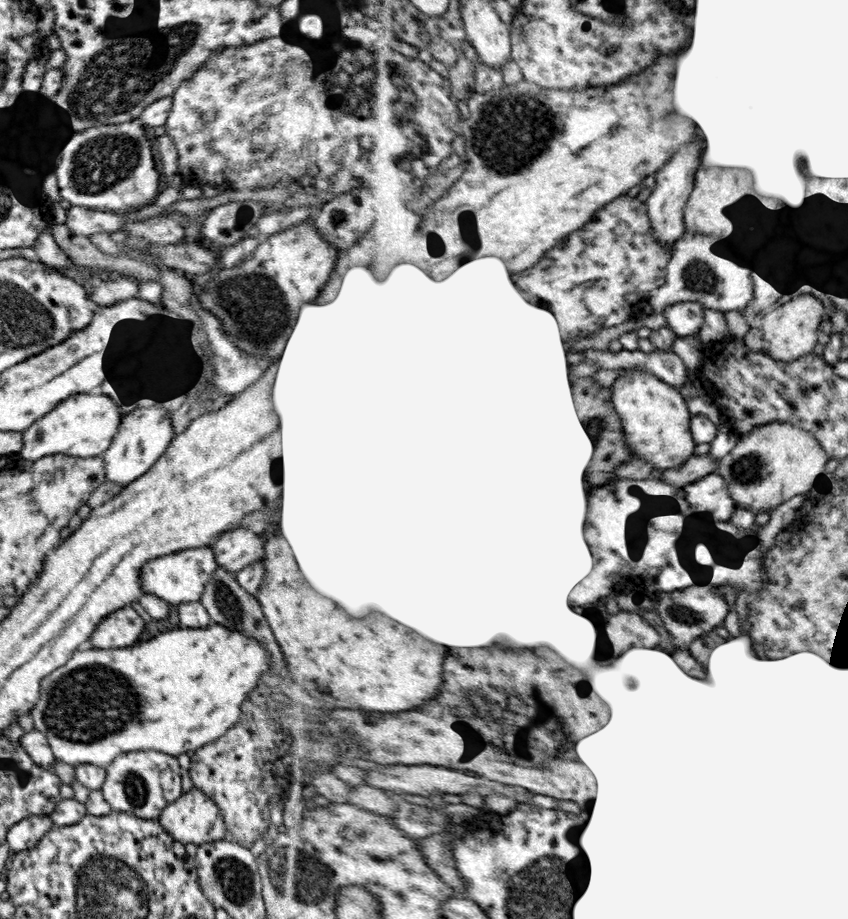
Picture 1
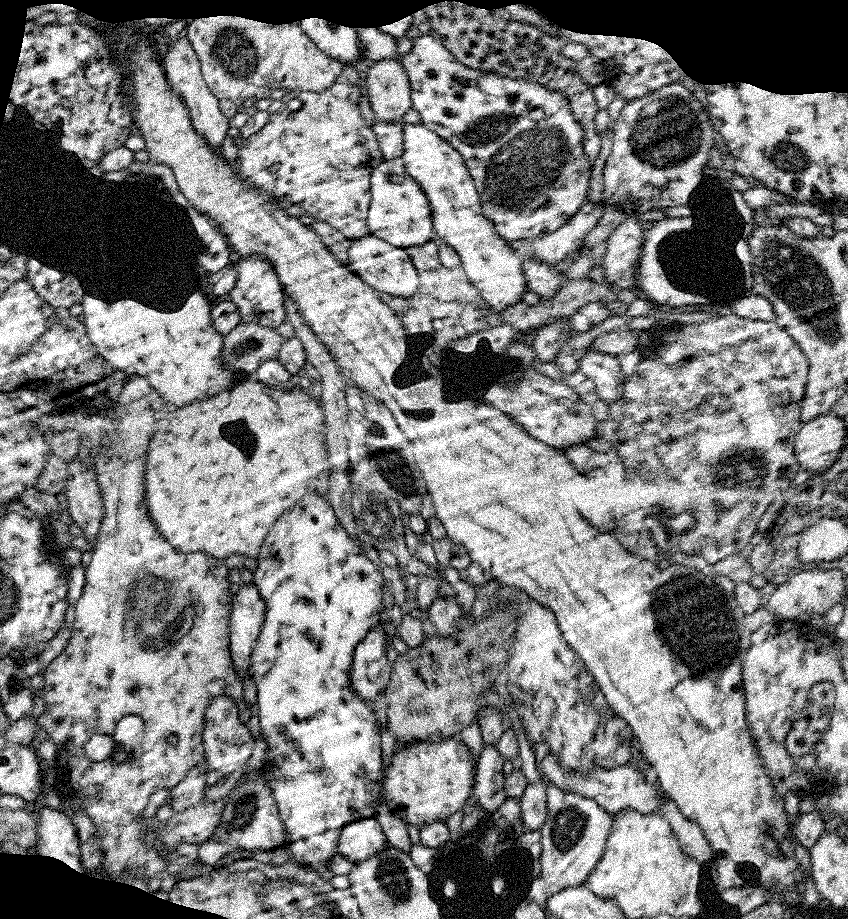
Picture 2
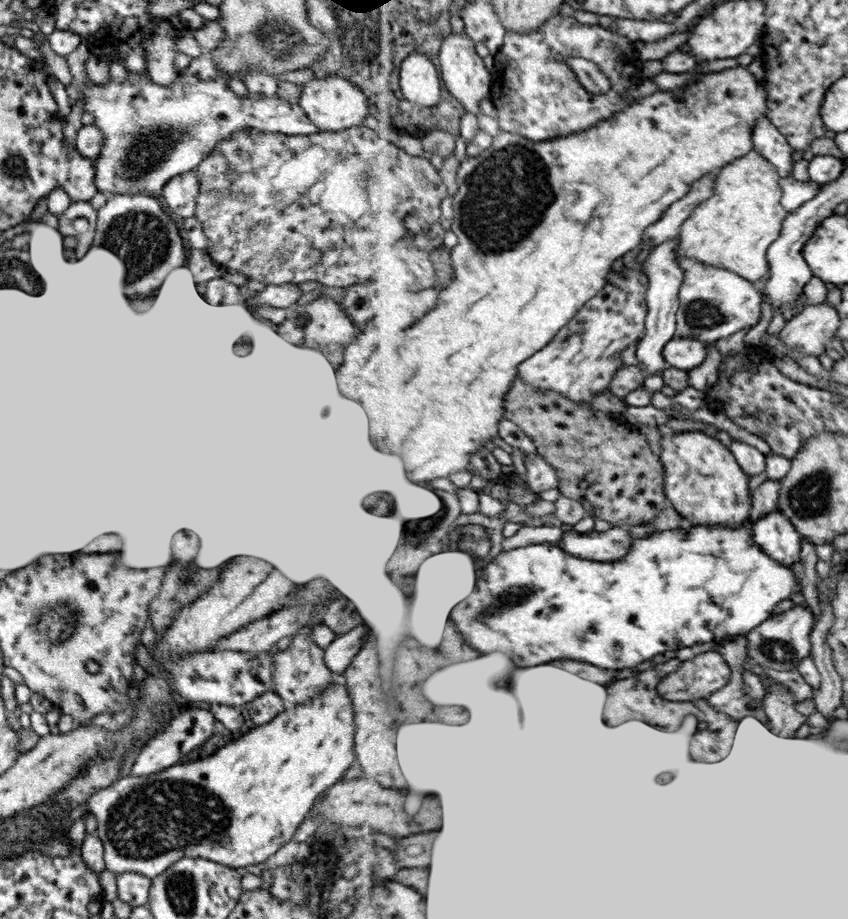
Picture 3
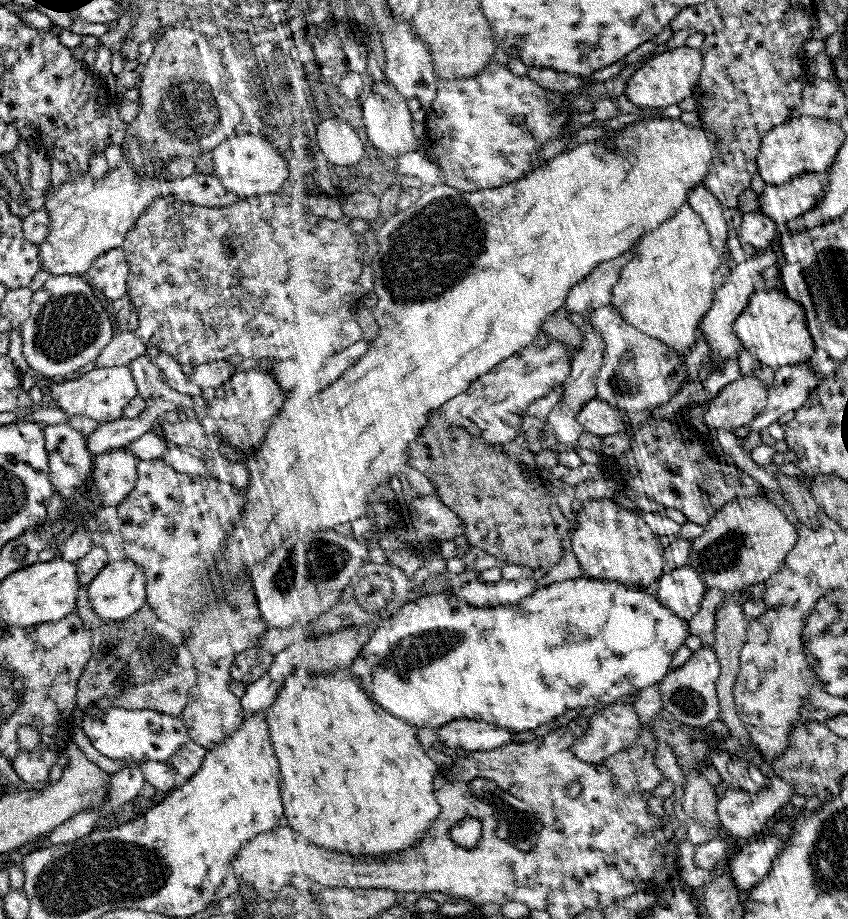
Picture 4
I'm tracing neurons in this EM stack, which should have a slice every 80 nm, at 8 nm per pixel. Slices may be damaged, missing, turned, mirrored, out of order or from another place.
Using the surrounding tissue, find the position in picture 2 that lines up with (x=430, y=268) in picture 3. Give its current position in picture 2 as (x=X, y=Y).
(x=637, y=535)

